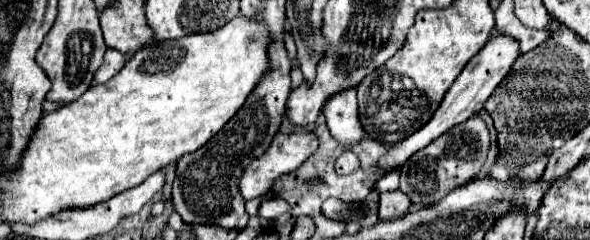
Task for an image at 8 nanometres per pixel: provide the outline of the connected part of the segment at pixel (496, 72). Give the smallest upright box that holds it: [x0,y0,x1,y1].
[377,32,521,176]

